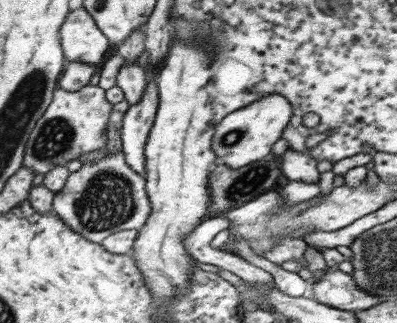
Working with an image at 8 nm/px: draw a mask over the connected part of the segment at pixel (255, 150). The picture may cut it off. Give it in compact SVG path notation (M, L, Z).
M278 95L264 97L225 115L215 126L209 148L215 154L215 160L219 162L221 157L221 164L231 170L263 160L271 154L271 146L281 137L284 127L289 123L289 117L291 108L284 97Z

